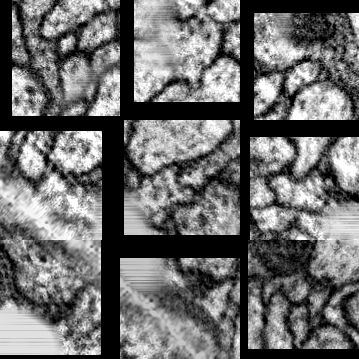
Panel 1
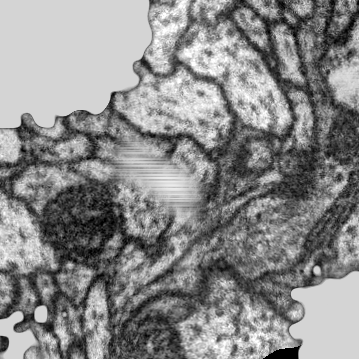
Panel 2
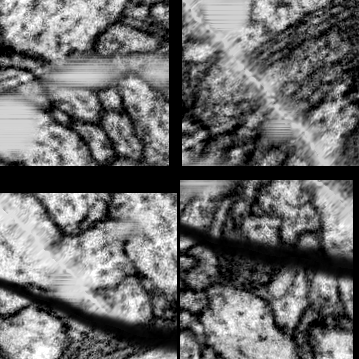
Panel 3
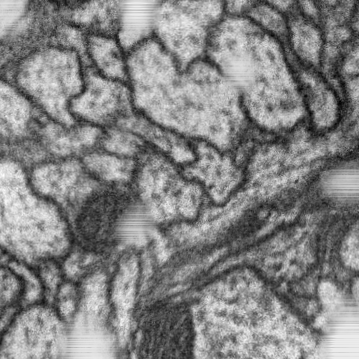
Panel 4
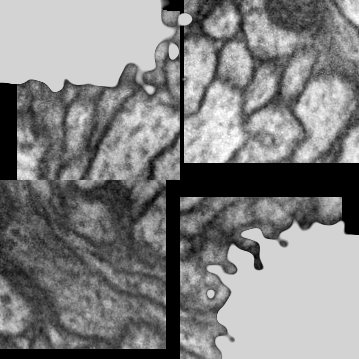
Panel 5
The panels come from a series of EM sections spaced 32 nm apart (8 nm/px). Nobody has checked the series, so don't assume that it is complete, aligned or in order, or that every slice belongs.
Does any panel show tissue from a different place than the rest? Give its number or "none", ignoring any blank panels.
none

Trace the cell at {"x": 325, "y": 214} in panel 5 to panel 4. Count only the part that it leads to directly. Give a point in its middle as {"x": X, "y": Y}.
{"x": 6, "y": 110}

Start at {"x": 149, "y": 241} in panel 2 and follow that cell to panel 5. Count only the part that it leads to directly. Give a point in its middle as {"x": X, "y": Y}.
{"x": 206, "y": 278}

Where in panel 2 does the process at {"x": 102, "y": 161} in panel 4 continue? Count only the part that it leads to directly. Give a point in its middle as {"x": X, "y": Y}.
{"x": 95, "y": 169}

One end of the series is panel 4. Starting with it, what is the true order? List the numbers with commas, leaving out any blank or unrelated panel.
4, 1, 3, 5, 2

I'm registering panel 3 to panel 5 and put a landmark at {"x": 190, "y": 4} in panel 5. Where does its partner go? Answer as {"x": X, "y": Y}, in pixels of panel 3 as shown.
{"x": 154, "y": 267}

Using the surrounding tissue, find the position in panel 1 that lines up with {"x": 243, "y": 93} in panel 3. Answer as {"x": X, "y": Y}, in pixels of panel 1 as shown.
{"x": 44, "y": 259}

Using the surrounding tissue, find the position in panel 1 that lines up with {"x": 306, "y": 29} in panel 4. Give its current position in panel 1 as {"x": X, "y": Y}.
{"x": 74, "y": 59}

